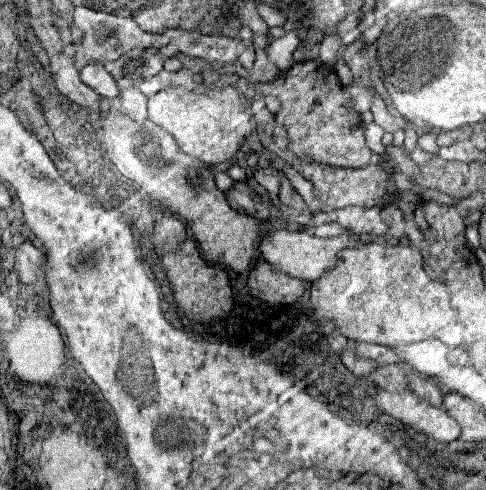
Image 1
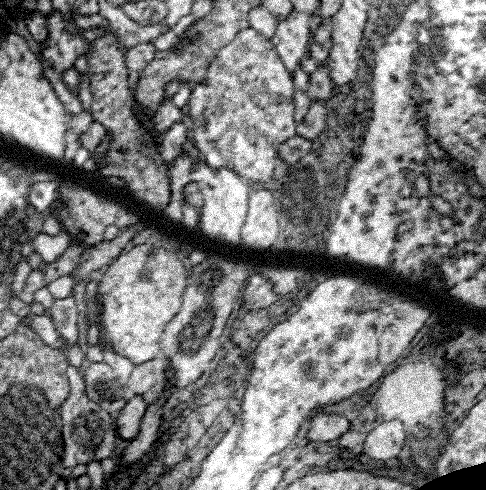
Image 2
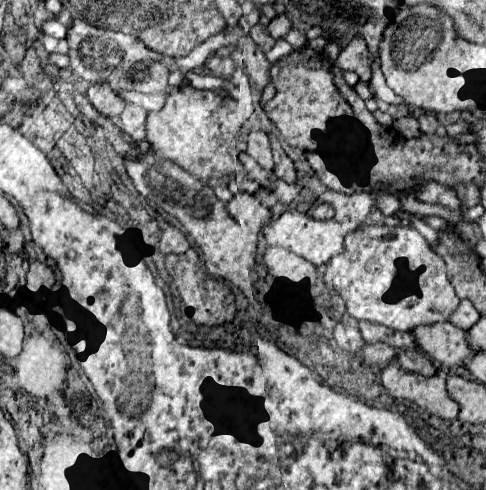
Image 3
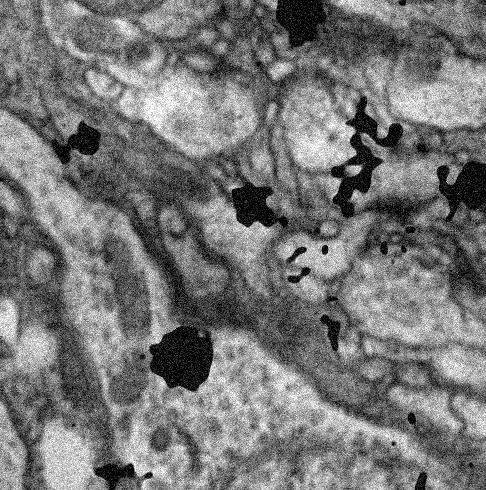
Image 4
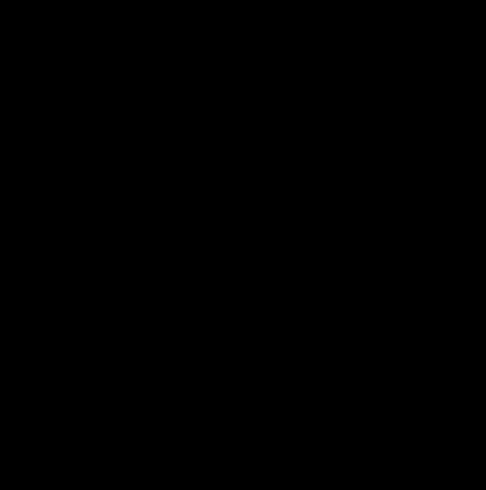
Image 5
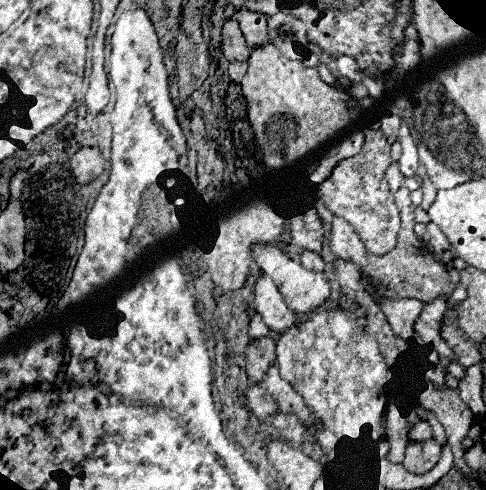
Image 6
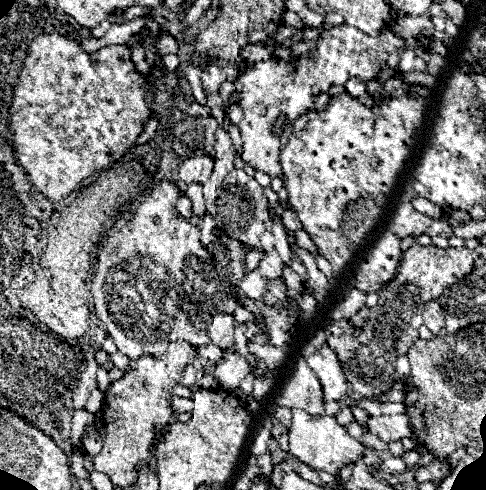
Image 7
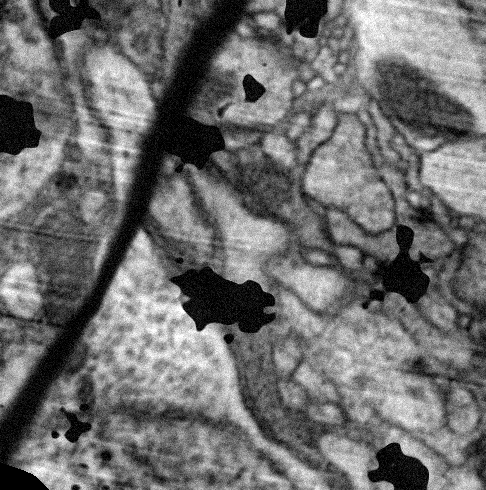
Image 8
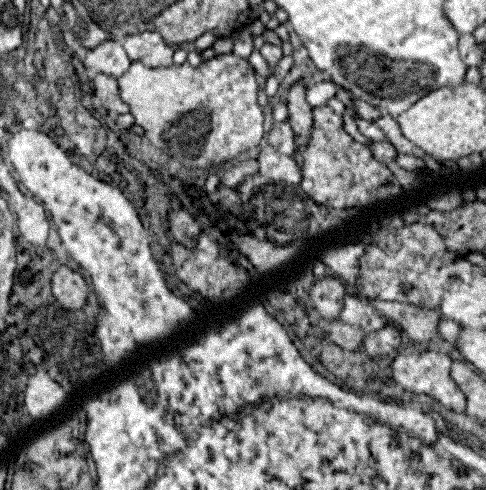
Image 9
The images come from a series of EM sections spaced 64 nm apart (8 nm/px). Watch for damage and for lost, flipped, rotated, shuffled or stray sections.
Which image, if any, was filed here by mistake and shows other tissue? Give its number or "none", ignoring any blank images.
7

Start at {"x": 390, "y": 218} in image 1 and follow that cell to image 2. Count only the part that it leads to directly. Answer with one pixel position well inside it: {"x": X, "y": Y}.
{"x": 163, "y": 118}

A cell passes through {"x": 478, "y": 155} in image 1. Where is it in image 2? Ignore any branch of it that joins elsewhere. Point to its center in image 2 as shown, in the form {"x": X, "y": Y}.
{"x": 84, "y": 90}

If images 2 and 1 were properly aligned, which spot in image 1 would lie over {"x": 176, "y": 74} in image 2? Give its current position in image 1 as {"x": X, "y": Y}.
{"x": 441, "y": 241}

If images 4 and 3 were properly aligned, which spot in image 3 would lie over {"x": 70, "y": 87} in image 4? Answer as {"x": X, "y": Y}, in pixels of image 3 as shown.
{"x": 73, "y": 105}

